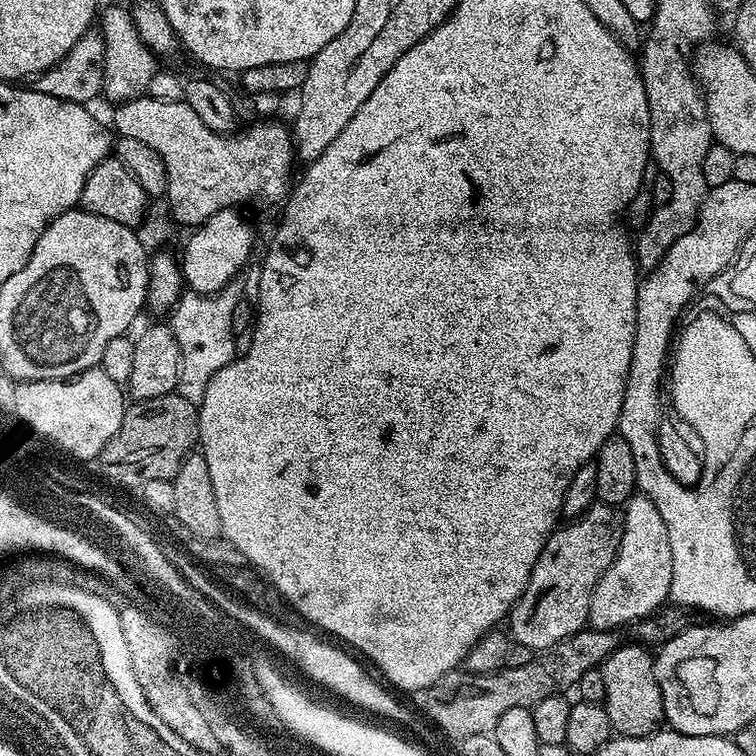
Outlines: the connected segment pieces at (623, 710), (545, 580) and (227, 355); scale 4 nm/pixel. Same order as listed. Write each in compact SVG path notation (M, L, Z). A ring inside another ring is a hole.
M621 643L602 665L606 682L602 703L613 733L621 736L648 736L665 723L662 690L658 686L653 653L643 643L635 643Z
M594 502L575 522L557 527L546 542L534 570L526 582L526 590L516 599L510 613L510 636L515 643L534 650L553 648L588 624L590 594L606 574L620 549L624 533L624 517L619 507Z
M243 279L231 280L221 292L211 292L203 296L201 292L185 291L170 310L170 327L174 338L178 338L180 351L180 373L176 383L179 396L199 405L206 394L206 386L210 386L210 378L222 370L238 355L236 349L237 333L232 330L234 306L245 295Z

